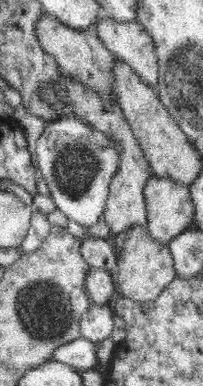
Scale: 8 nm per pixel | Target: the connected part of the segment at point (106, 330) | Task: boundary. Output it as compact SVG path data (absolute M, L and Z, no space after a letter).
M90 304L80 320L80 336L94 345L110 337L112 315L108 305Z

